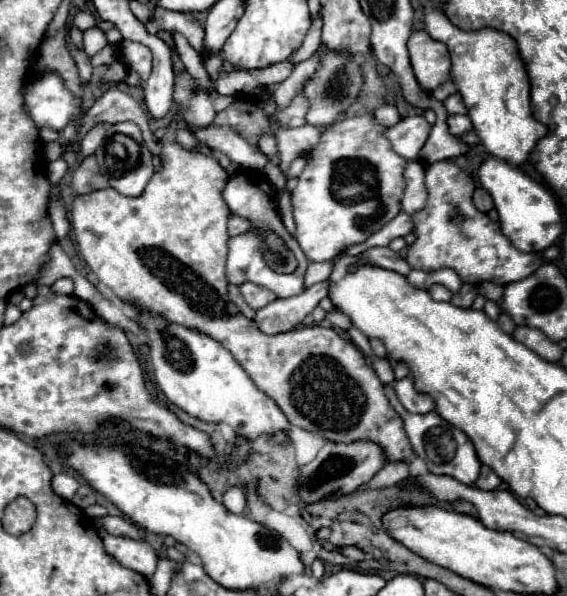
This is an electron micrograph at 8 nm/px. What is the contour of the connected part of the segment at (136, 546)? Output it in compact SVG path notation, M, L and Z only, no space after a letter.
M102 530L100 534L106 546L106 552L114 554L114 558L118 558L122 566L130 570L138 570L140 574L146 574L146 578L150 578L156 572L158 556L144 538L134 540L134 538L124 538L124 536L112 536Z

